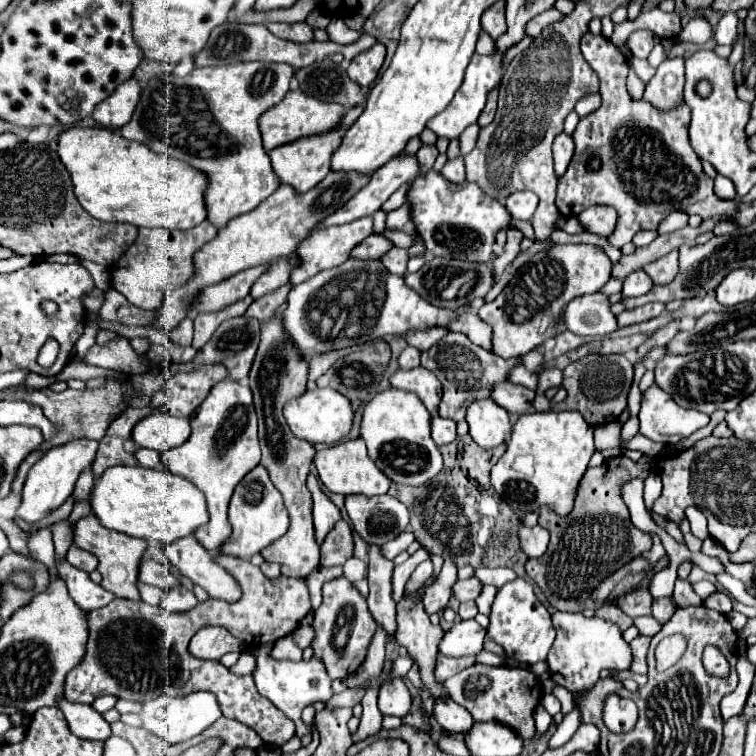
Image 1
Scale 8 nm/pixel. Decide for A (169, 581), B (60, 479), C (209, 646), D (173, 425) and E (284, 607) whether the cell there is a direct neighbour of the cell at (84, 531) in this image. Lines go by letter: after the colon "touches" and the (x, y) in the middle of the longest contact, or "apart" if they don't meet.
A: touches (137, 568)
B: apart
C: apart
D: apart
E: touches (127, 598)

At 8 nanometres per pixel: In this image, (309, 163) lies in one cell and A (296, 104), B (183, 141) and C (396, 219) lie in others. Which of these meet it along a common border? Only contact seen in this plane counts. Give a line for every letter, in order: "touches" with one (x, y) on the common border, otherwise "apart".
A: touches (309, 134)
B: touches (274, 168)
C: apart

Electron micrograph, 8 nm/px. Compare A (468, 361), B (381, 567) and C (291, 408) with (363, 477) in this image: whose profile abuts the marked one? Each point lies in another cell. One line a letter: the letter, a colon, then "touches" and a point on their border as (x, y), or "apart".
A: apart
B: apart
C: touches (337, 442)

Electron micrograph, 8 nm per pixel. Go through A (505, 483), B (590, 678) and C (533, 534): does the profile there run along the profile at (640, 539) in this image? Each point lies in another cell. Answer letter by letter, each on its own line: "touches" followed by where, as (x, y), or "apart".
A: touches (574, 500)
B: touches (569, 611)
C: touches (548, 543)

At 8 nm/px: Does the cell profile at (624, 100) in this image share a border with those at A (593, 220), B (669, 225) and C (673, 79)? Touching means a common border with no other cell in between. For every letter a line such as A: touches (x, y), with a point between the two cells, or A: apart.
A: touches (607, 205)
B: touches (669, 214)
C: touches (657, 110)

